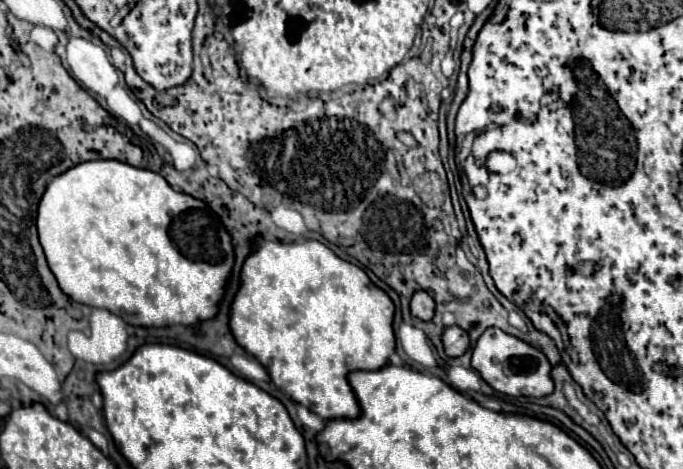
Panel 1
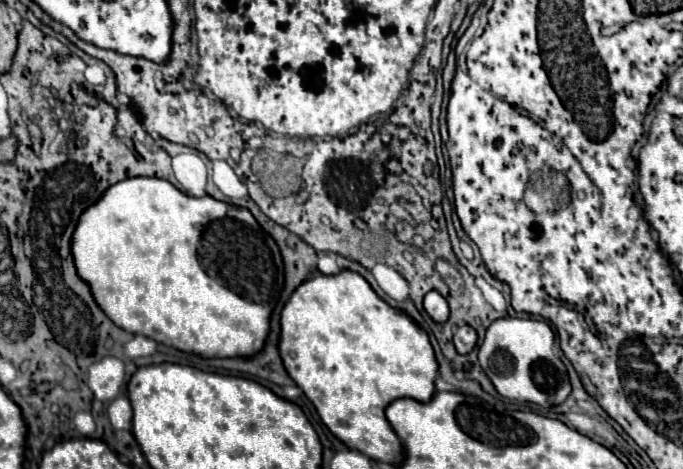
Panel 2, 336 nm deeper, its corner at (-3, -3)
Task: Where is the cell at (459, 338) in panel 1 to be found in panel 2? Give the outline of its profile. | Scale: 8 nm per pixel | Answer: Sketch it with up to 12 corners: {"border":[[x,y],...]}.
{"border":[[462,326],[454,334],[458,354],[468,354],[476,346],[472,326]]}

